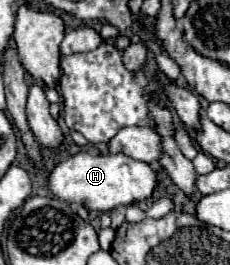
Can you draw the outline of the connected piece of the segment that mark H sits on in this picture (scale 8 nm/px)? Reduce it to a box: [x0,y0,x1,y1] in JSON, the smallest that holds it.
[48,152,158,212]

